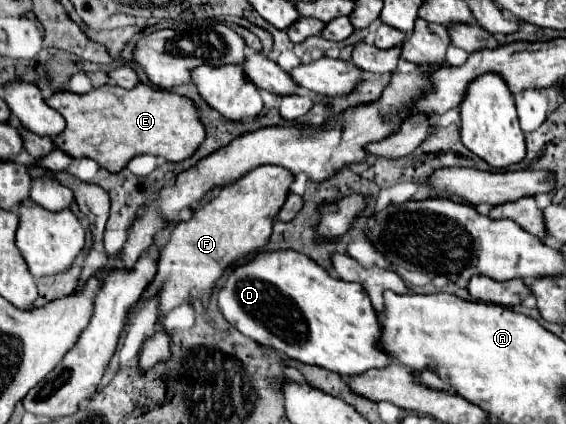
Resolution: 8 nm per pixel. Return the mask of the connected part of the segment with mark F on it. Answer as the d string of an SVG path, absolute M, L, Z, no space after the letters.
M259 166L251 172L247 172L243 178L235 180L233 184L223 186L221 190L215 192L215 196L201 204L197 210L193 210L191 218L185 222L179 222L171 230L169 242L159 250L159 260L157 260L157 274L151 282L151 286L145 288L141 300L131 308L127 316L125 330L129 328L131 318L135 316L137 308L143 304L147 296L155 296L159 300L159 326L157 330L143 340L139 356L137 356L137 368L139 372L147 372L153 368L157 362L167 362L171 360L171 336L167 334L163 326L163 318L179 304L193 304L199 302L203 308L209 306L211 292L217 284L217 280L223 276L223 272L237 262L243 256L249 256L255 250L263 250L269 242L271 228L273 228L273 218L277 216L279 208L283 206L287 194L289 194L289 184L293 182L293 176L279 166Z

